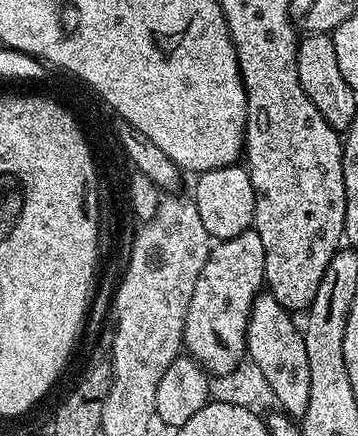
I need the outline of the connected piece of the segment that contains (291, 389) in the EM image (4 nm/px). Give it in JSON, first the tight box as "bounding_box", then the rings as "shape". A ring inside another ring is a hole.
{"bounding_box":[246,292,310,419],"shape":[[[262,292],[258,295],[251,307],[249,325],[246,327],[246,354],[263,372],[265,379],[275,395],[276,404],[291,418],[301,419],[309,403],[310,369],[309,357],[306,356],[305,341],[302,332],[293,323],[292,314],[287,308],[280,305],[270,292]]]}

